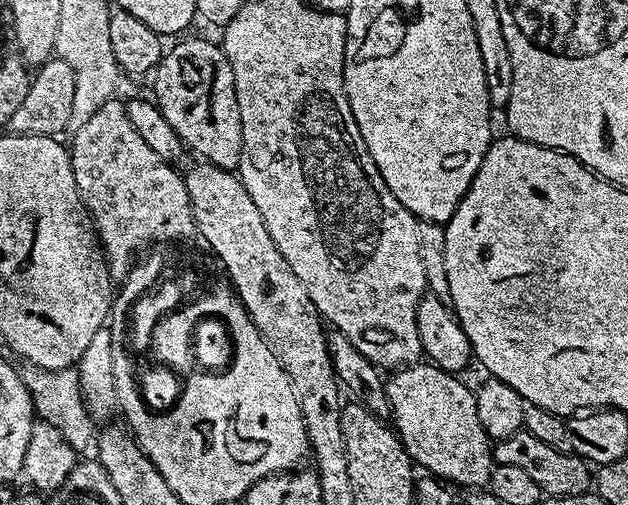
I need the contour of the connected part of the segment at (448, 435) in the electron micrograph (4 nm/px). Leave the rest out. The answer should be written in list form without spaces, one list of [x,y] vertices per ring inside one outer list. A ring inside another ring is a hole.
[[[429,361],[411,363],[393,372],[386,379],[386,396],[390,402],[392,425],[401,439],[404,449],[423,472],[445,481],[459,483],[462,489],[482,489],[489,484],[490,473],[496,464],[492,440],[480,425],[480,413],[476,413],[476,394],[461,383],[457,374],[442,371]]]

